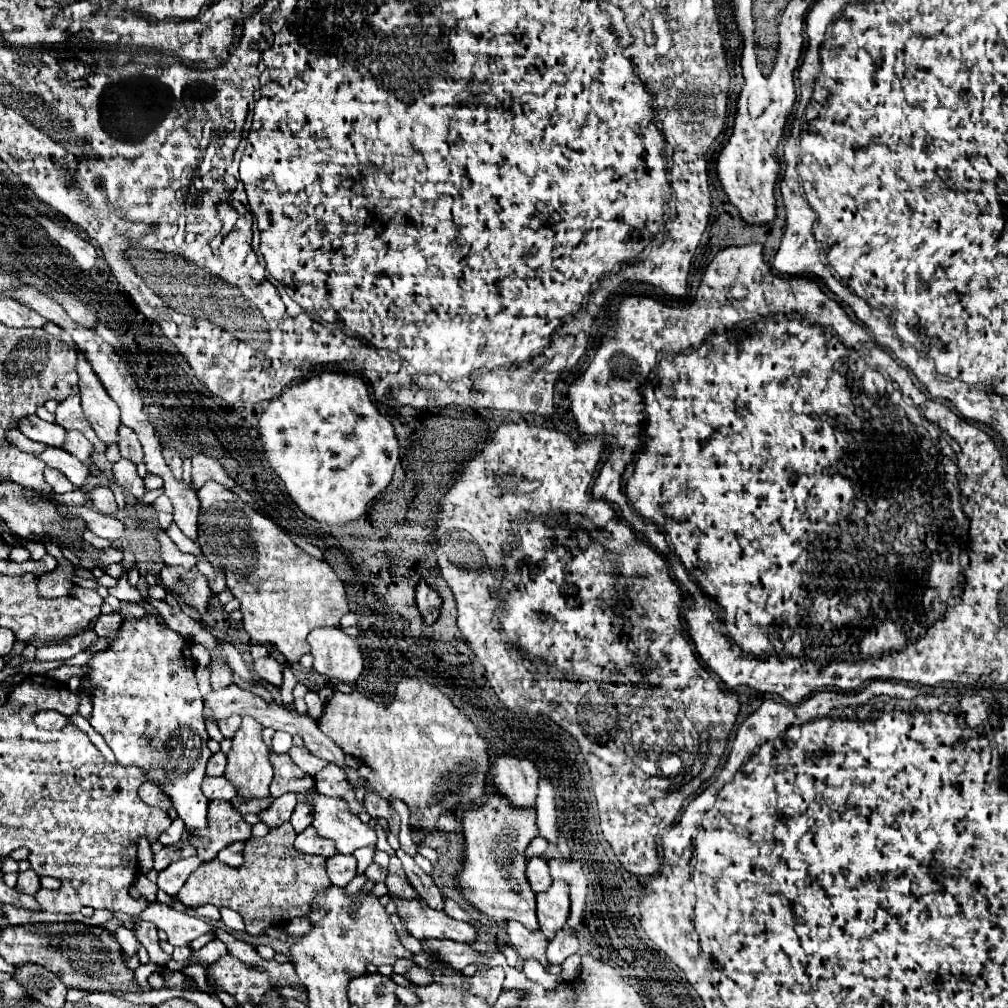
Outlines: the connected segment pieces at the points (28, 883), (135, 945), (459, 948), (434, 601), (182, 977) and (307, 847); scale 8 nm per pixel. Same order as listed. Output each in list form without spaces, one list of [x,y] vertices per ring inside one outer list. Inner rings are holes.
[[[27,869],[27,871],[21,871],[21,873],[19,873],[19,881],[17,881],[17,889],[19,889],[19,891],[33,895],[39,887],[41,887],[39,875],[37,875],[33,869]]]
[[[121,927],[119,931],[115,931],[115,937],[117,937],[119,945],[123,947],[123,953],[125,953],[125,955],[133,955],[133,953],[137,953],[137,949],[139,949],[139,941],[137,941],[137,937],[135,937],[135,933],[133,933],[131,929]]]
[[[431,939],[431,941],[423,941],[423,949],[425,951],[435,951],[435,949],[439,949],[441,953],[439,953],[439,957],[445,961],[445,963],[451,963],[453,965],[453,969],[465,969],[467,965],[475,965],[477,967],[477,971],[485,971],[485,969],[489,969],[485,963],[483,963],[483,959],[481,959],[481,955],[479,955],[479,951],[475,951],[473,947],[469,947],[469,945],[465,945],[465,943],[455,943],[455,941],[445,941],[445,939]]]
[[[421,579],[419,585],[417,585],[417,607],[419,607],[419,611],[421,611],[421,615],[425,617],[427,623],[437,621],[441,605],[443,605],[441,595],[433,587],[429,587],[425,579]]]
[[[167,967],[159,969],[159,975],[165,979],[165,987],[177,987],[177,989],[197,989],[191,979],[183,971],[169,971]]]
[[[309,825],[305,831],[301,831],[295,839],[295,847],[307,855],[323,855],[323,857],[333,857],[335,851],[335,843],[331,843],[331,839],[323,839],[317,829],[313,825]]]

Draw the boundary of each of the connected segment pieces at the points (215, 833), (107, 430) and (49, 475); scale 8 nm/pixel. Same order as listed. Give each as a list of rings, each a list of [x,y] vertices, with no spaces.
[[[217,799],[211,801],[209,807],[209,827],[203,831],[187,831],[183,839],[187,839],[203,861],[211,861],[217,857],[217,851],[235,843],[251,839],[251,825],[245,823],[241,811],[231,805],[231,801]]]
[[[77,349],[77,373],[79,373],[79,393],[81,405],[87,421],[95,429],[97,437],[107,443],[117,443],[117,427],[119,427],[119,407],[109,397],[99,377],[95,375],[91,363],[85,353]]]
[[[47,467],[45,471],[43,471],[43,475],[45,475],[45,481],[47,481],[47,485],[55,491],[55,493],[67,493],[67,491],[75,491],[75,487],[71,487],[71,481],[63,475],[63,473],[59,473],[59,471],[55,471],[55,469],[51,469],[51,467]]]

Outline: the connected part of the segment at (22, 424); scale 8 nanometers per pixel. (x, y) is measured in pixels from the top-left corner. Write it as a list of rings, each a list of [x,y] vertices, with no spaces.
[[[29,415],[27,419],[19,421],[19,431],[39,443],[45,443],[49,447],[63,447],[67,431],[57,423],[47,423],[39,419],[37,415]]]

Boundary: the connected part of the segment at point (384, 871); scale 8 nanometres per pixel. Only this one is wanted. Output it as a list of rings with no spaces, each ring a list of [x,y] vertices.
[[[373,863],[367,868],[365,874],[370,880],[377,884],[379,882],[385,882],[388,872],[388,868],[383,868]]]

